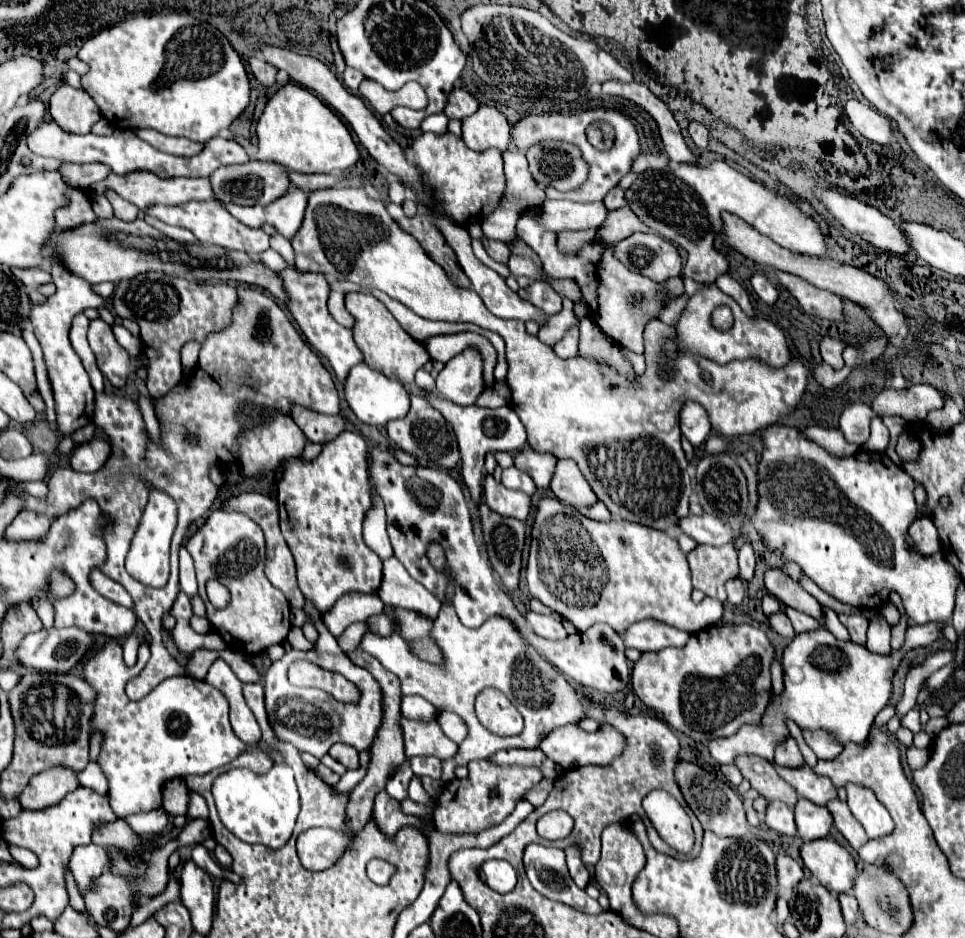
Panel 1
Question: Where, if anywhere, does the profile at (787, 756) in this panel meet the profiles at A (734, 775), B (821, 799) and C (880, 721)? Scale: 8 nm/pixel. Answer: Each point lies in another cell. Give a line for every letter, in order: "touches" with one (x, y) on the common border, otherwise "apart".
A: apart
B: touches (789, 768)
C: apart

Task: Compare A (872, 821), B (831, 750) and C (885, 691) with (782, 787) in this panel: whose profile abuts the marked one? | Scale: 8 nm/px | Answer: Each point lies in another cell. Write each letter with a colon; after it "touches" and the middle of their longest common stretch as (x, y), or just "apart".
A: apart
B: apart
C: touches (755, 755)

